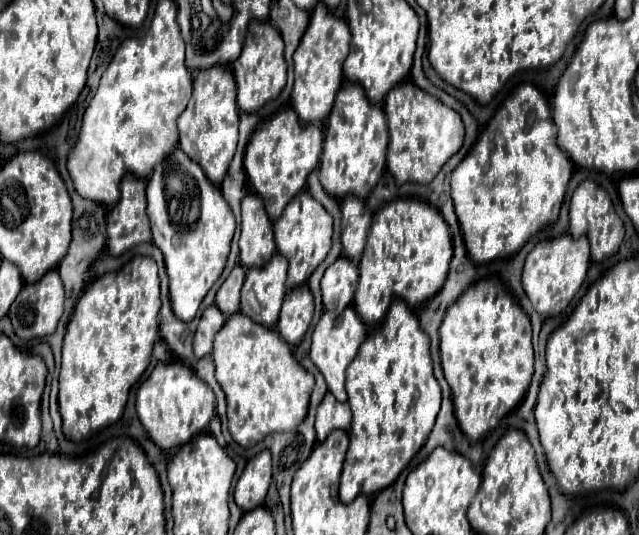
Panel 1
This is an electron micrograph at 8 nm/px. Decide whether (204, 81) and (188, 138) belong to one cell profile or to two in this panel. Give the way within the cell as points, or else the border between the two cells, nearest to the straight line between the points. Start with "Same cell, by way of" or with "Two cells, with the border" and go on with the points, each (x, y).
Same cell, by way of (199, 89), (195, 124)

